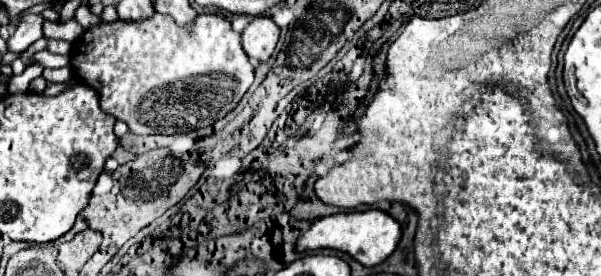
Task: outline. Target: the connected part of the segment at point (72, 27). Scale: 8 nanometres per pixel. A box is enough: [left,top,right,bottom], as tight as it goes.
[44,19,84,43]

